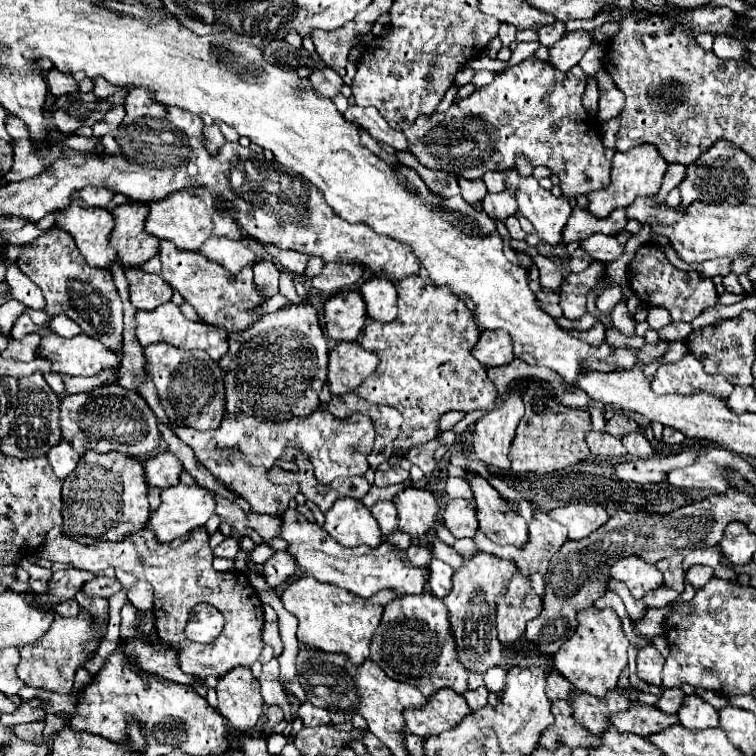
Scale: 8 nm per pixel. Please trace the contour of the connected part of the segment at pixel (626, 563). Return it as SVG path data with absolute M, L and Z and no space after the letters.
M635 555L619 559L611 567L611 577L615 581L625 583L635 599L641 599L647 591L653 591L663 585L663 575L659 575L659 569L641 561Z

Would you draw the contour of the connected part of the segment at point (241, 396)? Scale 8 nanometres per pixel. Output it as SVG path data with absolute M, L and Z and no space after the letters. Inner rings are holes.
M307 301L303 305L287 305L277 313L265 315L263 321L259 321L255 327L251 327L249 331L245 331L245 335L229 335L229 351L227 355L219 361L219 367L223 369L223 383L225 383L225 395L227 395L227 411L229 413L237 413L243 411L247 415L253 415L259 421L287 421L293 417L307 417L313 411L319 409L319 393L327 381L327 341L323 337L323 329L319 325L319 317L313 305L309 305Z

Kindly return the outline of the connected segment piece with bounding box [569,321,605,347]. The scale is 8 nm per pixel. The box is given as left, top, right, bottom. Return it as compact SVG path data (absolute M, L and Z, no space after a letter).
M597 321L597 323L595 323L591 329L587 329L587 331L573 331L573 329L569 329L569 333L573 333L575 337L587 341L587 343L593 345L593 347L599 347L599 345L603 343L603 337L605 337L605 327Z

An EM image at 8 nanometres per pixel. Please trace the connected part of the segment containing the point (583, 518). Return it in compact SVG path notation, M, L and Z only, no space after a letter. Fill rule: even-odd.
M571 503L559 509L553 509L551 519L565 525L569 529L569 539L579 541L599 529L603 523L607 523L609 515L601 505L589 505L589 503Z

